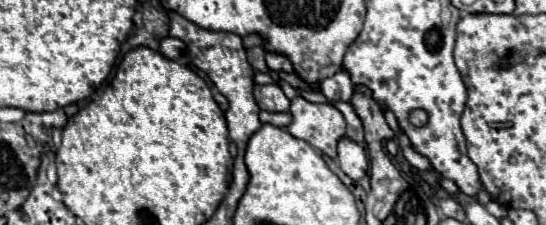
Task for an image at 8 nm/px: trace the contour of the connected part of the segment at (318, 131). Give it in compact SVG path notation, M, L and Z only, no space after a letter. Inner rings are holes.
M303 96L291 100L293 122L287 126L287 132L295 138L309 142L313 148L337 156L337 142L345 134L345 118L331 104L313 104Z

